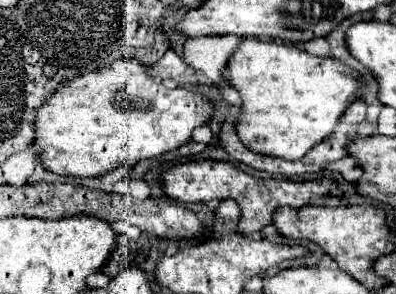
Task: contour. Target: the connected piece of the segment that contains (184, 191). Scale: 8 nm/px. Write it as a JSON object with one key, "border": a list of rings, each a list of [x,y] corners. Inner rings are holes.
{"border":[[[191,161],[169,167],[159,177],[163,193],[181,203],[203,203],[211,199],[235,199],[241,207],[241,219],[237,225],[237,233],[251,235],[259,233],[265,225],[271,225],[271,215],[277,207],[303,207],[313,199],[327,197],[335,183],[331,179],[315,179],[315,181],[285,181],[285,179],[255,179],[237,167],[225,161]]]}

